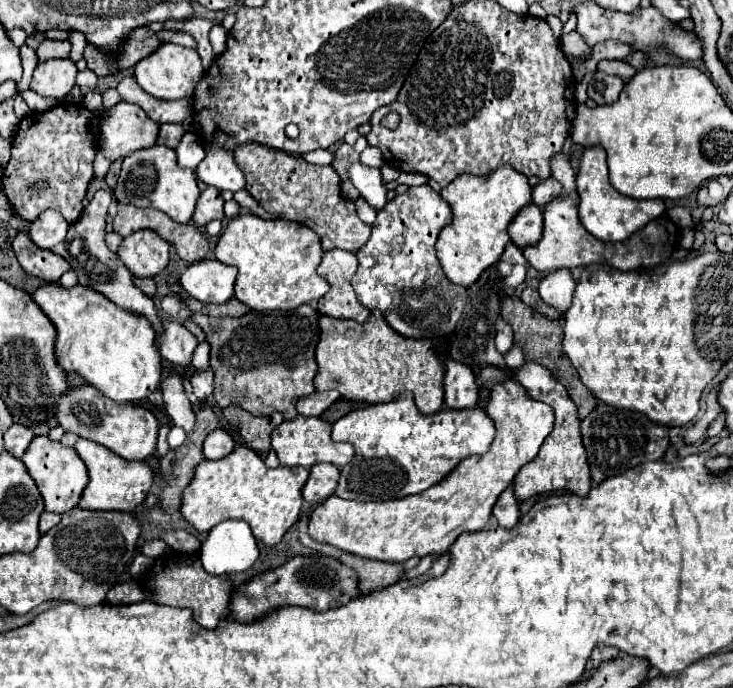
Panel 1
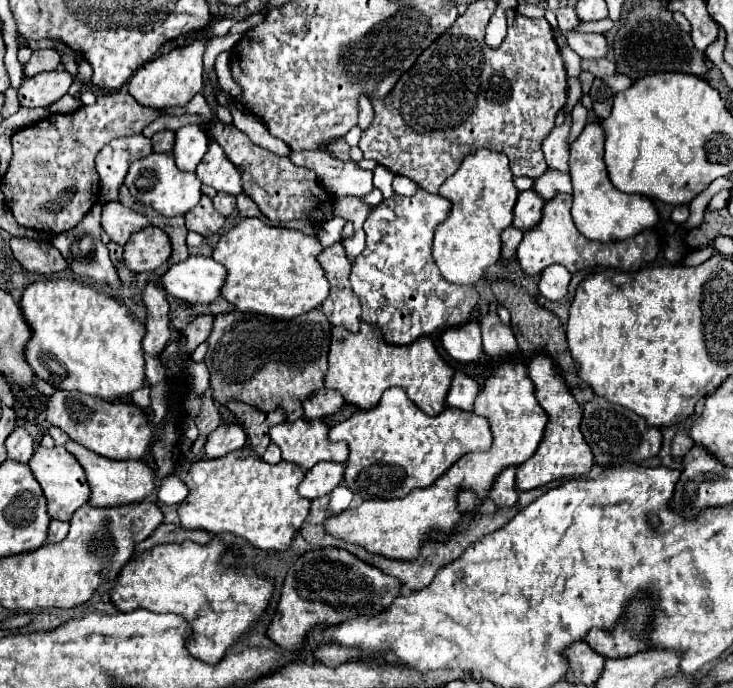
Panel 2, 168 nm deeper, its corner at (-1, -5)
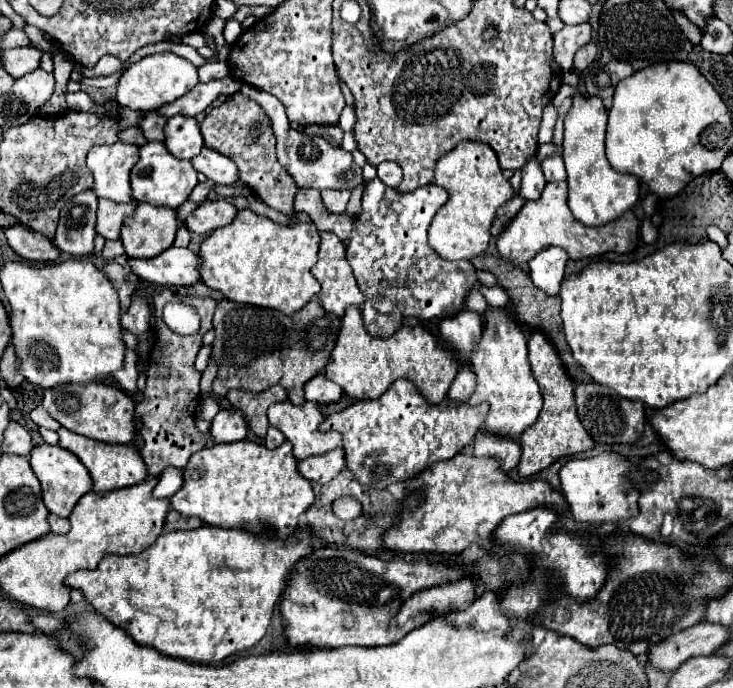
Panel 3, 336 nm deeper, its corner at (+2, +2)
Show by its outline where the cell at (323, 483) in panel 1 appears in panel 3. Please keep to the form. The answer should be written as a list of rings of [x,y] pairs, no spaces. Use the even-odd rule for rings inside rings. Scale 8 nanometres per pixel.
[[[333,449],[331,453],[323,453],[319,457],[307,457],[299,463],[299,473],[311,483],[327,483],[339,475],[345,467],[343,449]]]

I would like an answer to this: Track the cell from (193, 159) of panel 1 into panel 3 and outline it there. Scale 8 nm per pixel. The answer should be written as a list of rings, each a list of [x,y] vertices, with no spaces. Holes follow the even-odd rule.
[[[175,115],[165,125],[165,145],[179,159],[193,159],[203,149],[203,137],[197,119]]]

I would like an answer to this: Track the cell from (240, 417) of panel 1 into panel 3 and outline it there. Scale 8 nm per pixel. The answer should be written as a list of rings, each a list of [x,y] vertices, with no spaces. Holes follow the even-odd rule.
[[[279,385],[267,389],[265,393],[251,393],[251,391],[231,391],[227,395],[231,405],[239,409],[249,425],[249,431],[253,431],[255,437],[263,439],[267,433],[267,409],[273,403],[287,401],[287,391]]]

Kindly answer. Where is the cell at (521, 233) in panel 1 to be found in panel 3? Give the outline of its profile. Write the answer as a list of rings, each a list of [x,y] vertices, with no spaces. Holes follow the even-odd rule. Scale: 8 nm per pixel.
[[[529,159],[527,165],[521,169],[521,187],[519,187],[519,197],[523,197],[525,201],[537,201],[543,193],[545,187],[545,177],[541,173],[541,167],[537,163],[537,159]]]

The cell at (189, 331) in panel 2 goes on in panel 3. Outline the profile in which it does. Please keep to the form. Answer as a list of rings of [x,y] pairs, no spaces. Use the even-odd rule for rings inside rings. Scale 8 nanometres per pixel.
[[[157,289],[153,293],[153,317],[155,317],[155,329],[157,329],[157,343],[155,351],[151,351],[149,369],[147,369],[147,387],[143,391],[143,401],[137,405],[135,413],[141,419],[141,437],[143,437],[143,461],[149,469],[151,477],[157,477],[163,467],[175,465],[183,469],[189,461],[189,457],[203,447],[209,445],[211,437],[209,433],[199,433],[195,429],[195,413],[199,405],[199,379],[201,373],[193,367],[193,361],[201,349],[201,337],[205,331],[213,325],[213,313],[217,307],[215,299],[199,299],[199,297],[181,297],[173,293],[171,289]],[[169,301],[181,301],[185,305],[195,307],[197,315],[201,317],[201,331],[197,335],[179,335],[171,331],[163,321],[163,307]]]

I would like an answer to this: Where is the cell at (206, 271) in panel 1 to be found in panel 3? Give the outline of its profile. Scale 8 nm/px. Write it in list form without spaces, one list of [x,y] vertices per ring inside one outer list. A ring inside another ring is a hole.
[[[169,247],[167,251],[163,251],[161,255],[153,257],[153,259],[129,259],[133,273],[151,283],[151,285],[161,285],[161,287],[187,287],[187,285],[195,285],[197,281],[201,281],[201,265],[203,261],[199,261],[199,255],[193,253],[191,249],[179,249],[179,247]]]

